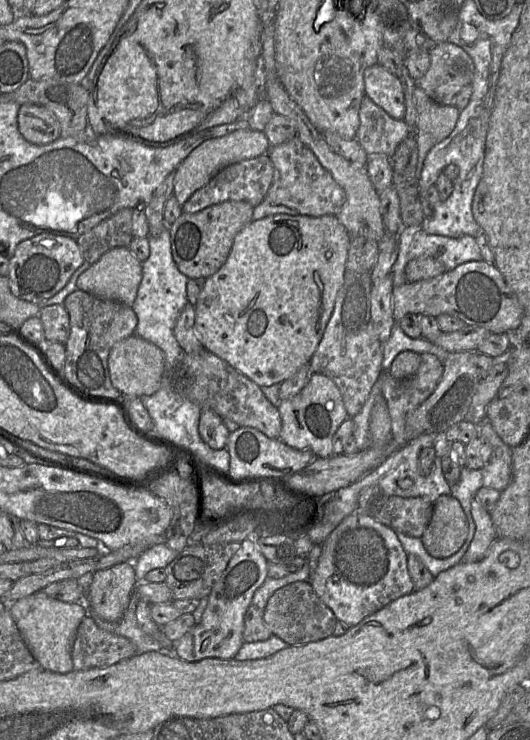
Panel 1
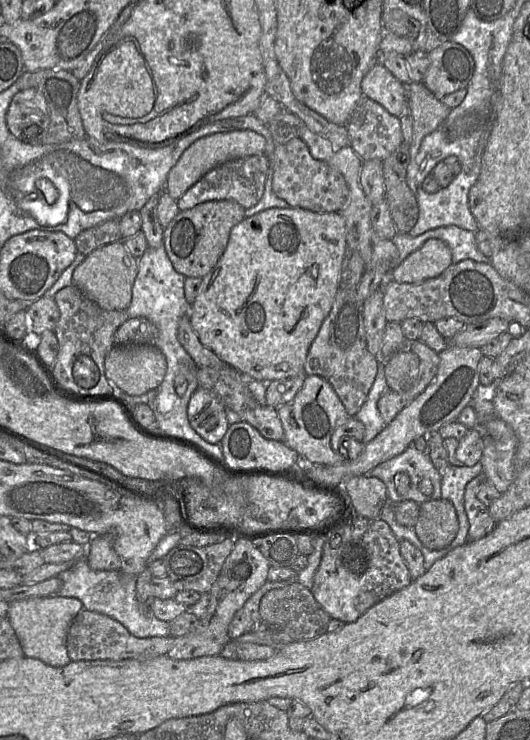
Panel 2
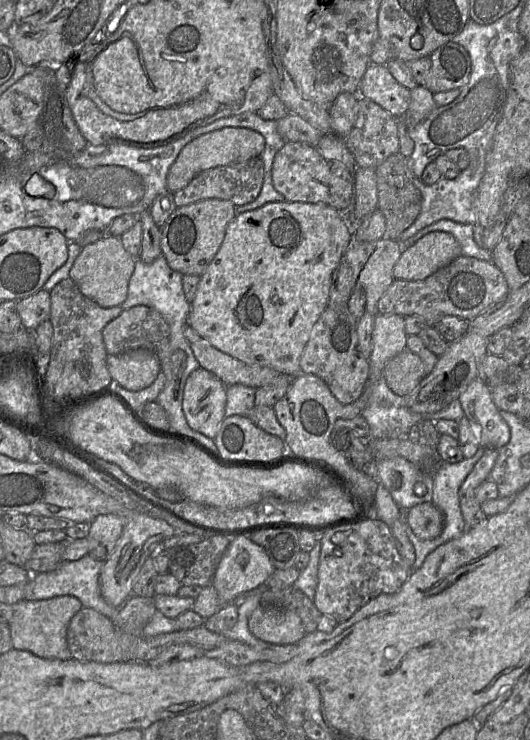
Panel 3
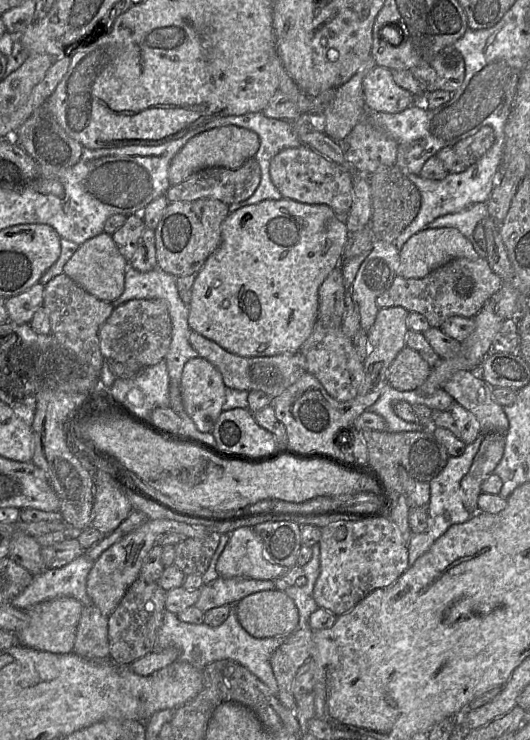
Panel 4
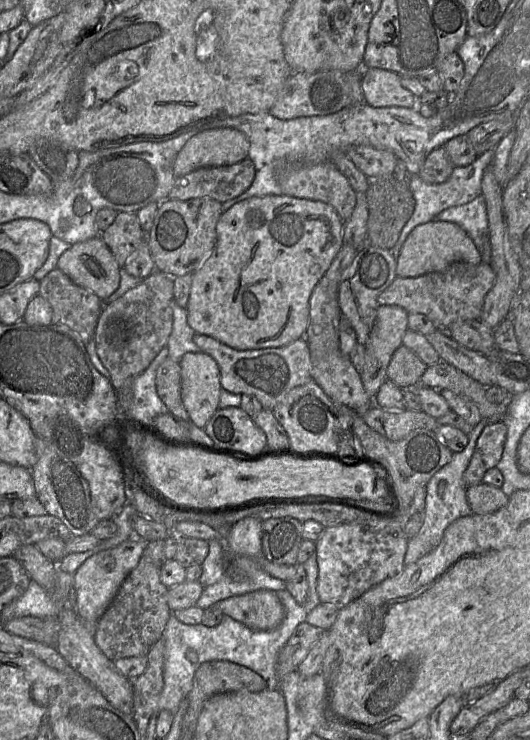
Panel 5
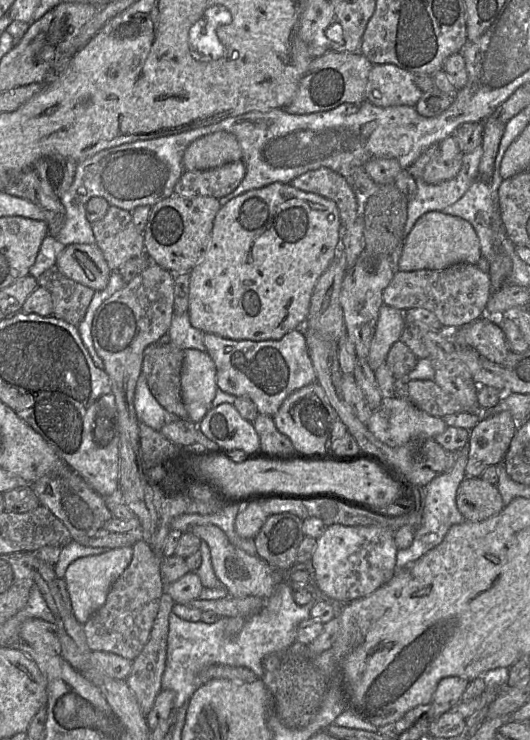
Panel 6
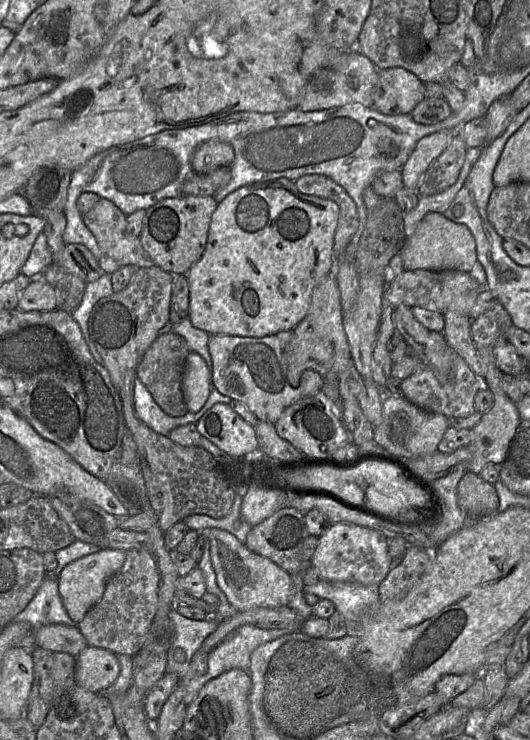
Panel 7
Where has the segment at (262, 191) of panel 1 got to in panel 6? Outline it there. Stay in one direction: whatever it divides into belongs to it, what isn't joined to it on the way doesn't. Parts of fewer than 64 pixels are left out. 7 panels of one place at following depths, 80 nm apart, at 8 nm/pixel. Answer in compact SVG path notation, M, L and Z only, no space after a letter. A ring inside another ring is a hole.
M243 161L209 170L184 171L174 186L174 194L183 197L208 196L220 199L232 193L246 175Z

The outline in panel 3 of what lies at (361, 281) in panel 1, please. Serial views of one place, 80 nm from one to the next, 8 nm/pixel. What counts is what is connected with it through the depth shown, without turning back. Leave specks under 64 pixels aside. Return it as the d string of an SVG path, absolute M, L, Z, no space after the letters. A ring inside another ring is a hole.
M326 308L312 328L300 357L300 371L321 378L342 404L351 404L363 393L370 372L368 358L357 347L357 318L344 308Z

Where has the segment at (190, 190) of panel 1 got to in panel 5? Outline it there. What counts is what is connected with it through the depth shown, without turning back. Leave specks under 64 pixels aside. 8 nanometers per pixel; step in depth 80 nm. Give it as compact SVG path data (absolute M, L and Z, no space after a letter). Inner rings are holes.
M235 128L207 129L190 138L176 156L175 177L204 167L231 166L248 158L250 142Z

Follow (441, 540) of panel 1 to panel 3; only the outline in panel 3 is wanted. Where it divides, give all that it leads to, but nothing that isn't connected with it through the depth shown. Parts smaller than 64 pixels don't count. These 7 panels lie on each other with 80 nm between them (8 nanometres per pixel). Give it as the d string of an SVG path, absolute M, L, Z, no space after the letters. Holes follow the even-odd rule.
M431 501L417 504L405 513L408 529L418 538L428 540L438 537L444 527L444 514Z

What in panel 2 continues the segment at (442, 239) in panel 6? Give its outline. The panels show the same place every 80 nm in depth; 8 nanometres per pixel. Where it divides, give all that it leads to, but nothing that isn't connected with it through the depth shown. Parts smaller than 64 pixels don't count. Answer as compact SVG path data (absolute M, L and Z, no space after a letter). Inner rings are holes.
M430 238L395 267L388 280L419 283L439 276L451 264L452 255L446 243L440 239Z

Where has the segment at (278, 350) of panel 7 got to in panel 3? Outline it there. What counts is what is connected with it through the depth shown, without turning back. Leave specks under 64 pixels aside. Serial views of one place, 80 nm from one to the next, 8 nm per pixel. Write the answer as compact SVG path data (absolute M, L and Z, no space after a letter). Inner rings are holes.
M188 324L184 336L199 366L214 374L226 386L241 384L257 389L278 382L279 378L289 377L270 367L249 365L221 352Z

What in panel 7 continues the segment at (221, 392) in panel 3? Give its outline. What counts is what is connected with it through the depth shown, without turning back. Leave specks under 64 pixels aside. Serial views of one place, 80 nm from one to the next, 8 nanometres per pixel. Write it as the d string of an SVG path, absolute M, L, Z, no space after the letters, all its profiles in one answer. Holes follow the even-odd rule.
M190 351L185 362L182 391L188 411L198 412L205 405L211 391L211 370L205 360Z

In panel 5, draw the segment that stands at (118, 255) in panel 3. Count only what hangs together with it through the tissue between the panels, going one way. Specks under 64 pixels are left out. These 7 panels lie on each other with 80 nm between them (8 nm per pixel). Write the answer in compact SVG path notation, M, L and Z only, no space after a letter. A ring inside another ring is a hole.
M100 234L72 244L59 257L57 267L101 299L112 295L120 284L121 266Z

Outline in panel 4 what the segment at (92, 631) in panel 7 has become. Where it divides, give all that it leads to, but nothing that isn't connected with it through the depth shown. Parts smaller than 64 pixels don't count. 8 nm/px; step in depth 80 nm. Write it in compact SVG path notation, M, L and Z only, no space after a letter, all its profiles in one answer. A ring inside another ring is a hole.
M141 577L130 585L116 609L108 616L109 657L114 664L129 666L155 650L165 612L166 593L157 582L148 583Z

